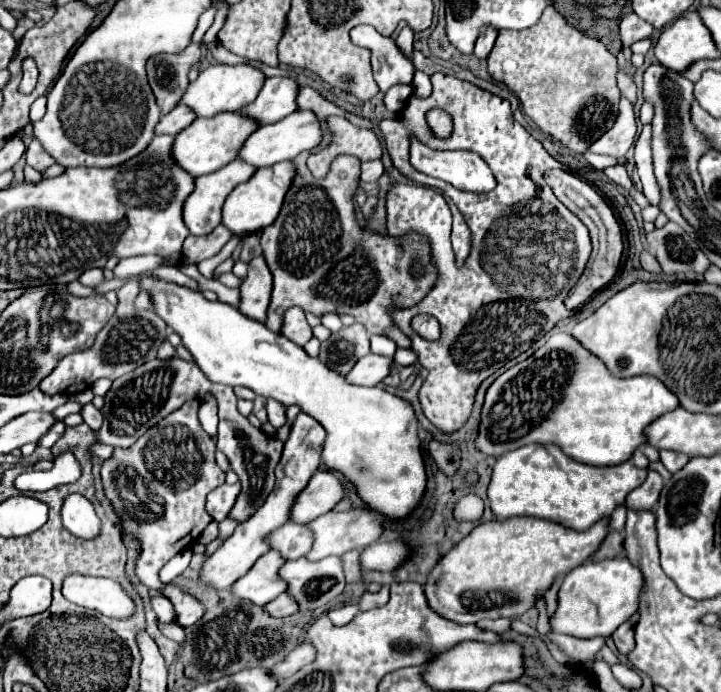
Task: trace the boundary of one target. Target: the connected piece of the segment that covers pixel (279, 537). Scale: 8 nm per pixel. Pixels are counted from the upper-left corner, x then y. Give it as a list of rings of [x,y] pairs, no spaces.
[[[285,523],[277,531],[269,535],[269,543],[273,549],[277,549],[285,559],[297,559],[301,555],[307,555],[307,551],[313,545],[313,533],[305,529],[305,525],[297,523]]]

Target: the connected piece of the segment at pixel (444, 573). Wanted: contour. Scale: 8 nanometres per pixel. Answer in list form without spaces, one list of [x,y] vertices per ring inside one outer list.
[[[511,517],[511,519],[493,519],[477,525],[469,537],[465,537],[457,547],[453,547],[431,571],[425,597],[439,615],[455,623],[477,623],[479,619],[499,619],[499,617],[519,617],[535,607],[537,599],[547,593],[561,573],[567,573],[581,563],[589,561],[599,549],[601,541],[609,533],[609,517],[597,521],[587,531],[575,531],[553,521],[537,517]]]

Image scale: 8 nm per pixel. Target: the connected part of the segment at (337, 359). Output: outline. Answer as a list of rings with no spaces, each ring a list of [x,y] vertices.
[[[353,323],[351,327],[343,327],[333,333],[327,341],[321,343],[319,361],[323,361],[329,369],[347,375],[353,365],[369,353],[369,333],[361,323]]]

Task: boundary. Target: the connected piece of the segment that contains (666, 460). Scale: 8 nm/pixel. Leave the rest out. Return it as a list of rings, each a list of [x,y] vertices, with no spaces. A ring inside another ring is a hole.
[[[663,449],[663,451],[659,451],[659,453],[661,453],[661,463],[667,467],[669,473],[677,473],[677,471],[689,461],[689,457],[687,457],[685,453],[667,451],[667,449]]]

